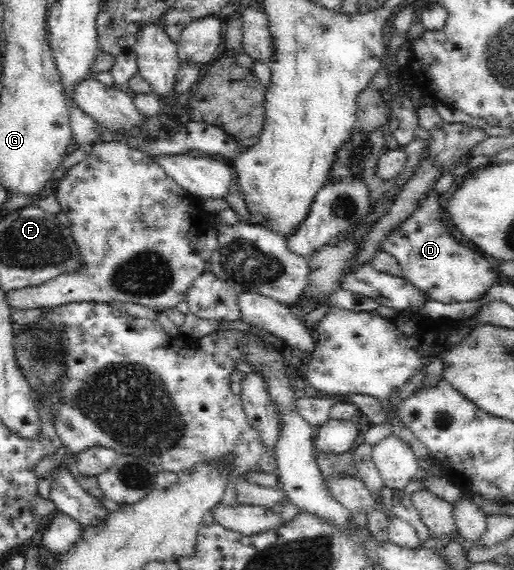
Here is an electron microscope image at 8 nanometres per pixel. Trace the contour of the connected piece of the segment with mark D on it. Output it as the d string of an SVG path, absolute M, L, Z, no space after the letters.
M431 192L421 200L411 216L382 242L382 250L396 258L402 268L401 276L413 286L424 290L429 299L443 304L479 300L496 284L496 273L483 255L457 242L457 239L449 234L444 220L440 217L439 200L437 192Z

